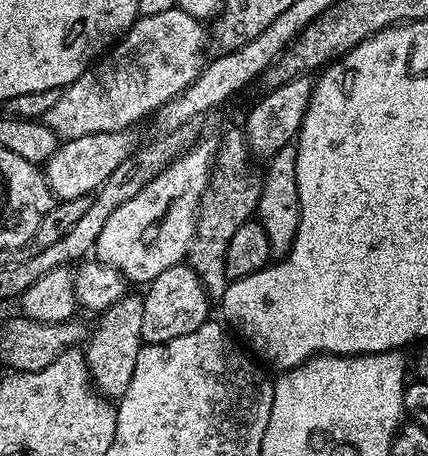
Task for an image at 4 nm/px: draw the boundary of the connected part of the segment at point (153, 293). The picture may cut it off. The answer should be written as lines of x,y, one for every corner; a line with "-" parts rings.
187,263
167,267
167,271
162,271
160,275
155,275
153,281
148,282
147,291
144,290
143,296
143,342
147,345
158,345
167,343
171,339
179,339
179,335
191,335
191,331
199,331
210,320
209,305
211,299
195,271

